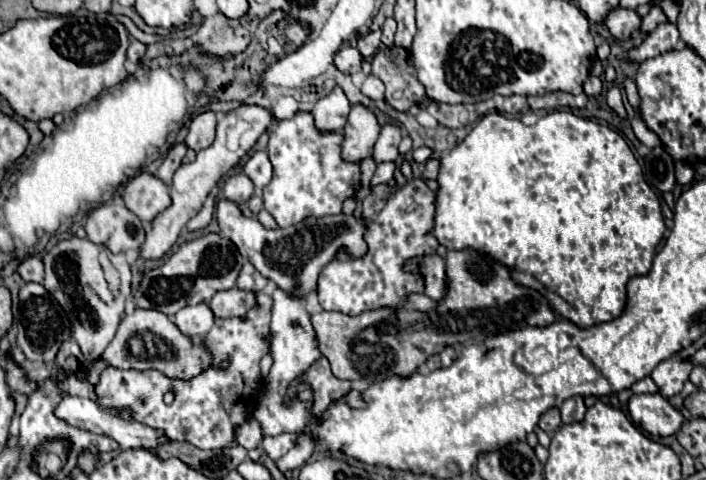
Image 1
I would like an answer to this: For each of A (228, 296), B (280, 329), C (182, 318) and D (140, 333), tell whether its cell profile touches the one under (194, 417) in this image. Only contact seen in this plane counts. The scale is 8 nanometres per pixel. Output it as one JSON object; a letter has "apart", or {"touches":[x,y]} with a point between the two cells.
{"A":{"touches":[239,316]},"B":{"touches":[270,321]},"C":{"touches":[209,330]},"D":{"touches":[158,368]}}

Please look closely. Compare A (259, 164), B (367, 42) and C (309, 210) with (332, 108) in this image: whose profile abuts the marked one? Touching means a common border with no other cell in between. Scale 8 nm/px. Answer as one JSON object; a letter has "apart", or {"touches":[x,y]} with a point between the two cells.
{"A":"apart","B":"apart","C":{"touches":[319,128]}}

